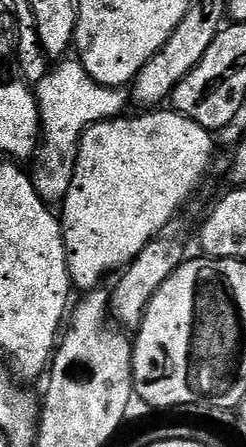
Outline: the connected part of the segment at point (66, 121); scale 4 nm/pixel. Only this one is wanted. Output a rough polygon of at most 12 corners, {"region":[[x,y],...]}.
{"region":[[79,59],[34,86],[41,139],[30,176],[63,202],[88,126],[129,108]]}

